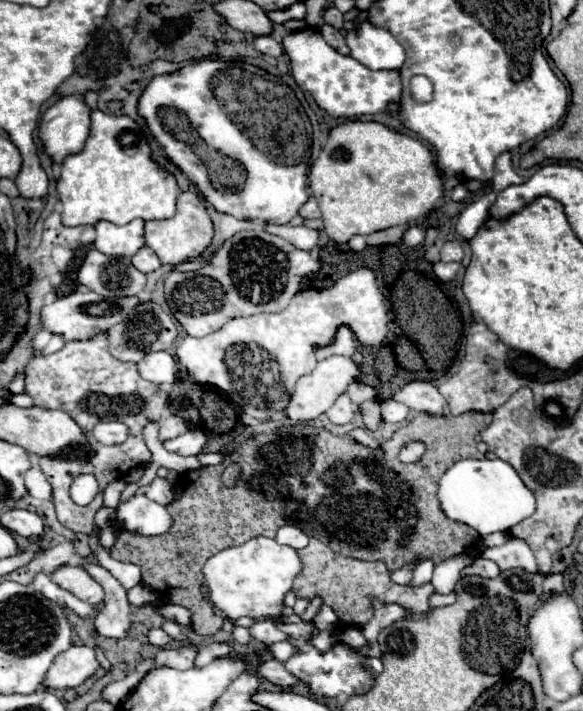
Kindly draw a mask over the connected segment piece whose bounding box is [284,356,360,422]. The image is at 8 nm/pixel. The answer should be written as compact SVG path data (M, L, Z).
M332 356L332 358L318 362L318 366L314 368L312 374L306 374L296 382L290 402L284 408L284 416L290 420L300 420L300 422L316 420L320 414L324 414L336 402L336 398L342 392L346 392L346 388L358 378L358 374L360 374L360 366L344 356Z

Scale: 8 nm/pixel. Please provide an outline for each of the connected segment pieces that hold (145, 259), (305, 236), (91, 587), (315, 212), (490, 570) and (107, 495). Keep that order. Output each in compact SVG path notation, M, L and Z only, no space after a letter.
M148 246L140 248L140 250L132 256L132 264L134 264L140 272L152 272L152 270L156 270L156 268L162 266L160 260L158 260L158 256L156 256Z
M264 226L268 232L282 236L284 240L288 240L292 246L300 248L300 250L312 250L318 244L318 230L310 230L306 226Z
M60 566L56 572L50 574L50 578L64 590L72 592L80 600L86 600L90 604L100 604L104 598L102 586L84 570L84 568L72 568L72 566Z
M310 198L310 200L300 208L300 216L302 216L302 218L320 218L318 202L316 202L314 198Z
M476 558L470 566L466 566L462 570L462 574L478 574L484 578L494 578L500 574L500 568L494 560L486 560L486 558Z
M122 478L110 482L110 484L104 488L104 506L116 508L116 506L118 506L118 500L120 500L120 494L122 494L124 488L126 488L126 480L122 480Z

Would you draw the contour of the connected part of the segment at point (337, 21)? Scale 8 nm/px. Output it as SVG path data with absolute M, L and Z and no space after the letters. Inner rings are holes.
M334 6L326 8L326 10L324 10L324 20L326 20L326 24L332 24L334 28L342 30L342 24L344 24L344 16L342 16L342 12L340 12L338 8L334 8Z

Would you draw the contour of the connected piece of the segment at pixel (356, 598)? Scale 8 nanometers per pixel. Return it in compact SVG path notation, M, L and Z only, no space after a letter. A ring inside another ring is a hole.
M310 538L310 544L302 550L298 550L298 556L300 556L304 568L292 586L296 596L314 598L316 594L320 594L322 600L336 610L336 614L344 620L344 624L356 624L358 628L362 628L372 618L372 600L374 598L378 598L382 602L402 604L414 616L424 614L430 608L428 598L434 592L432 584L424 584L420 588L398 586L390 580L390 572L386 570L386 566L382 562L364 562L364 560L340 556L340 554L332 552L318 538Z

